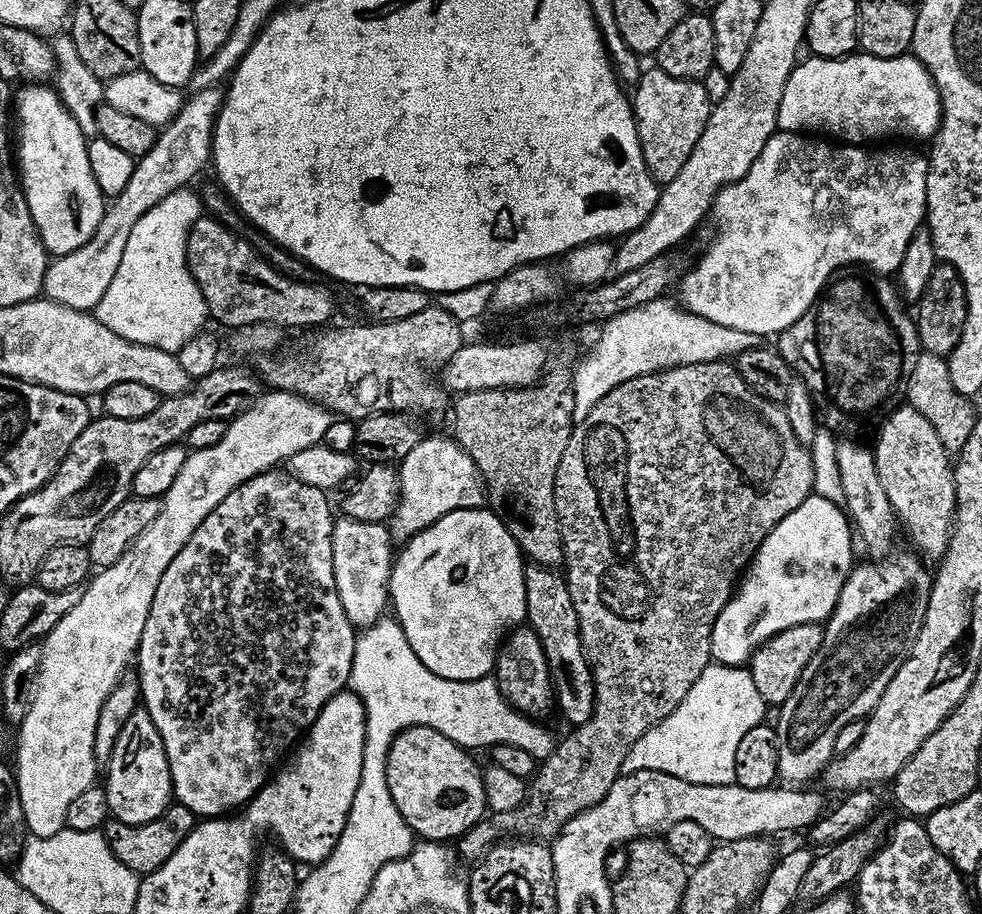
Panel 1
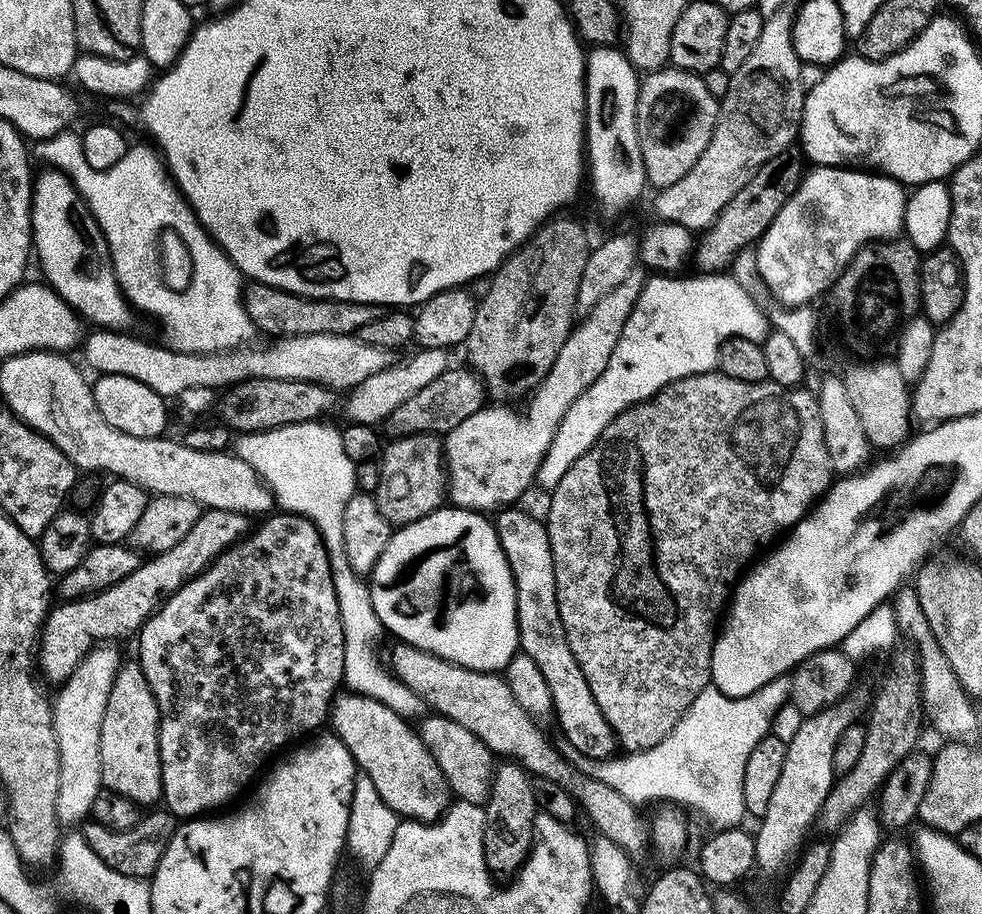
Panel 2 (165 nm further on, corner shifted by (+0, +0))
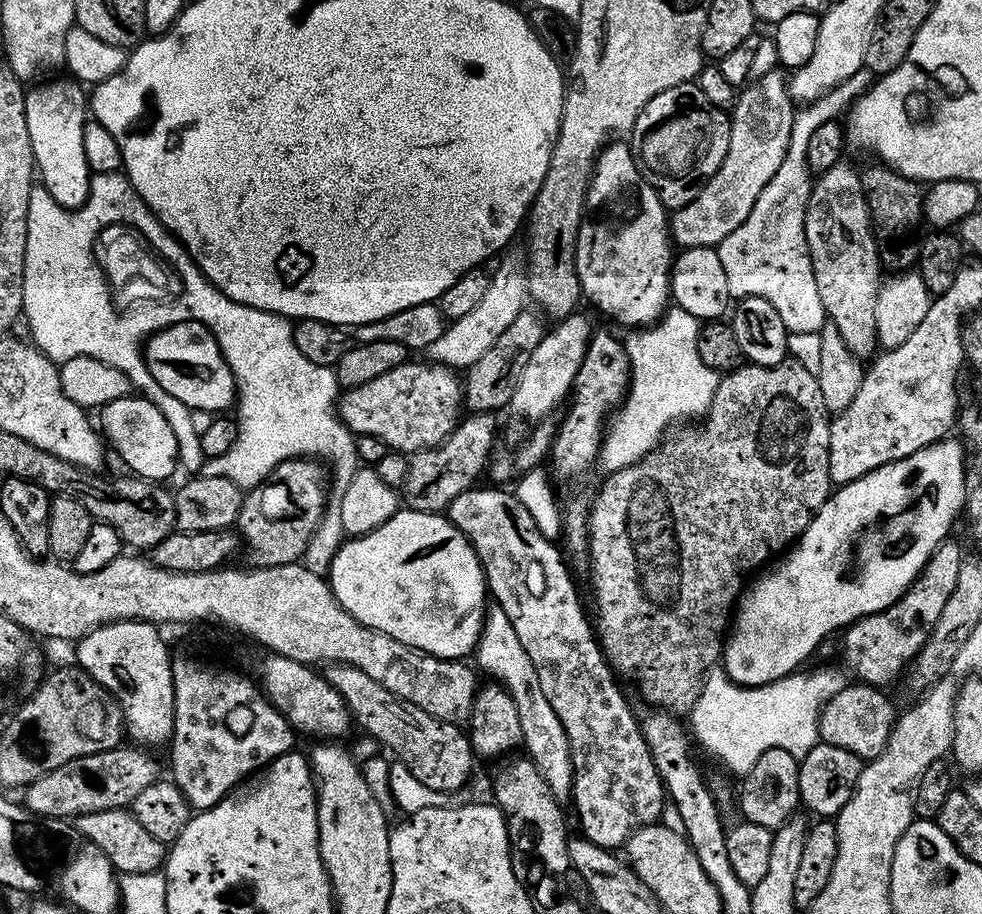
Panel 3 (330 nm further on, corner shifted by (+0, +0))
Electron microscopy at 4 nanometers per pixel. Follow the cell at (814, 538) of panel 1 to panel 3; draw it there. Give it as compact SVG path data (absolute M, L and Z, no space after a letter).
M952 439L937 440L935 444L926 446L898 462L890 462L886 466L878 466L874 470L870 470L868 474L862 474L862 478L858 478L854 482L839 485L832 495L829 496L828 501L814 514L810 526L806 526L806 530L801 534L799 540L795 541L783 553L782 559L784 561L781 564L773 563L771 567L761 571L751 581L750 587L741 595L734 609L734 619L730 624L730 635L727 637L722 653L724 672L735 684L756 688L760 684L769 684L771 680L781 680L783 676L792 675L793 672L803 665L800 663L808 655L811 657L815 653L816 648L823 642L825 637L831 637L833 634L839 633L847 628L848 625L853 624L854 621L861 620L864 616L881 612L884 608L890 607L916 581L918 574L926 566L930 554L934 554L937 546L949 539L951 532L948 531L951 530L952 523L956 520L956 515L959 517L964 510L964 499L966 498L966 478L964 477L966 471L966 449L959 439Z

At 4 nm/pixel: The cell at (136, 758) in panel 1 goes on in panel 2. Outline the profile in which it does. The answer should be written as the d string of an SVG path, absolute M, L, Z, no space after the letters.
M121 663L110 686L110 698L106 698L106 710L102 714L98 742L101 785L141 806L159 801L164 794L159 733L160 711L158 702L154 702L150 682L146 682L146 674L142 674L139 663Z

